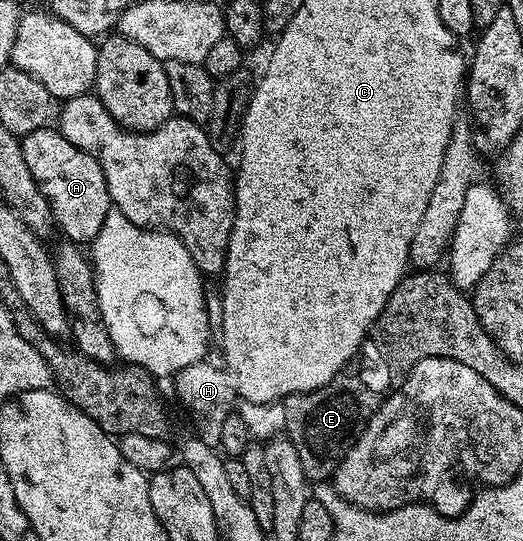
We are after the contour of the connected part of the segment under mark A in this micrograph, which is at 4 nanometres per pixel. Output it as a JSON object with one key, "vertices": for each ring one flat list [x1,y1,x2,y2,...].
{"vertices":[[53,126,31,130,31,134,20,137,20,142,31,178,35,178,47,198,56,227,65,235,62,237,78,246,92,245,111,210,107,178,99,162,89,152,79,150,75,142,63,138,61,131]]}

